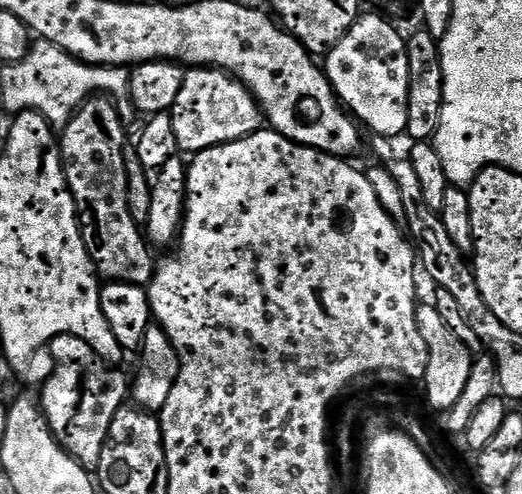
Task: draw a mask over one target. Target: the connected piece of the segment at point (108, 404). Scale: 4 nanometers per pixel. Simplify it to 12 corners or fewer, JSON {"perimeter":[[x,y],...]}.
{"perimeter":[[65,333],[40,408],[54,437],[97,470],[128,377]]}

